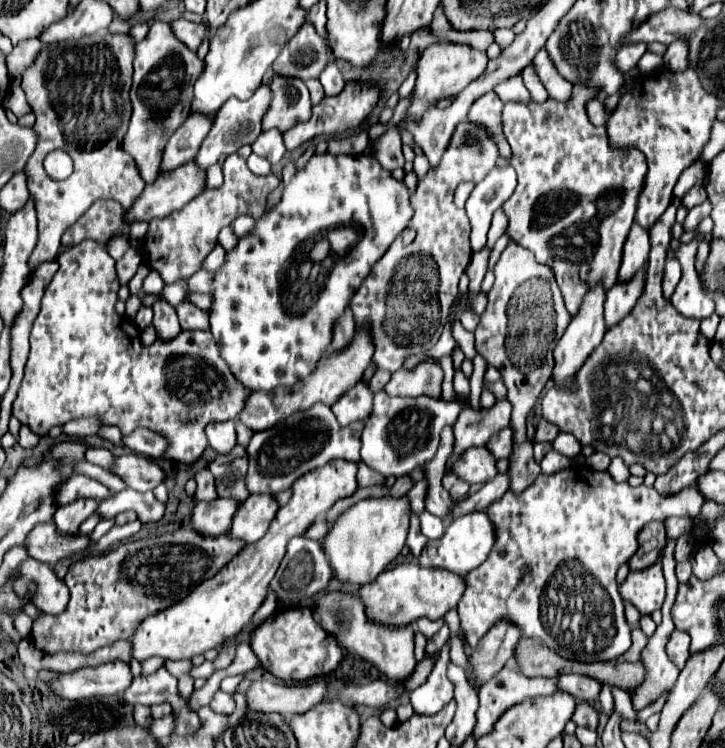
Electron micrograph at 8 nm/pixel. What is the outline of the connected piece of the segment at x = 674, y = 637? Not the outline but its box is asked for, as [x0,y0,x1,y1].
[667,629,689,669]

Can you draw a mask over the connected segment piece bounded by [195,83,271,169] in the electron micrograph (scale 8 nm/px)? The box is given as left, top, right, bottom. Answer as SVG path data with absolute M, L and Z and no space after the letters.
M269 83L261 85L247 101L227 101L227 105L223 105L223 109L219 109L219 113L213 119L211 131L207 133L205 141L201 143L197 155L195 155L195 163L201 169L209 169L211 165L217 163L217 159L221 155L231 155L235 153L241 145L251 145L255 141L255 137L259 137L261 133L261 117L263 113L267 113L267 105L271 101L271 89L267 89Z

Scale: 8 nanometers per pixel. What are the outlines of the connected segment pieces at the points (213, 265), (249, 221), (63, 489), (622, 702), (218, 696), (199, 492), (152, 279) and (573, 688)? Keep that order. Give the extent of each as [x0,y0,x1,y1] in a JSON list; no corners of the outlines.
[[203,245,225,271],[231,215,255,237],[55,475,111,505],[611,687,639,723],[209,691,235,715],[193,469,215,503],[143,269,165,295],[557,673,601,701]]

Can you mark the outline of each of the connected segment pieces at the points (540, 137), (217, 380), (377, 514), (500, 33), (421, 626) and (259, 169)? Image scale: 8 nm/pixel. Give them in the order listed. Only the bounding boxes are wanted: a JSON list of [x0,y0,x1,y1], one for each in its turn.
[[503,83,647,315],[13,241,247,465],[321,497,411,585],[495,29,515,49],[417,619,443,639],[247,153,271,175]]

